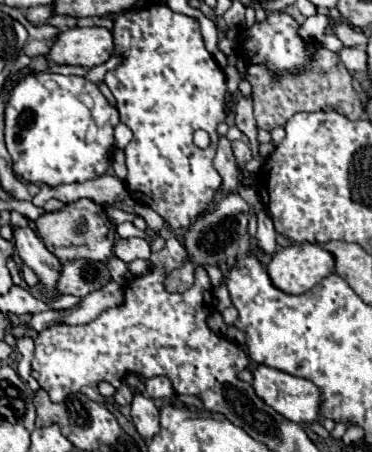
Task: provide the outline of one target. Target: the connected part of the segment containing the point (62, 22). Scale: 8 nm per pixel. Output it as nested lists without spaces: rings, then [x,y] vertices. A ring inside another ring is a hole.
[[[51,16],[49,20],[47,20],[47,24],[49,26],[55,26],[55,28],[59,28],[59,30],[67,30],[67,28],[71,28],[71,26],[75,26],[75,18],[67,18],[67,16]]]

